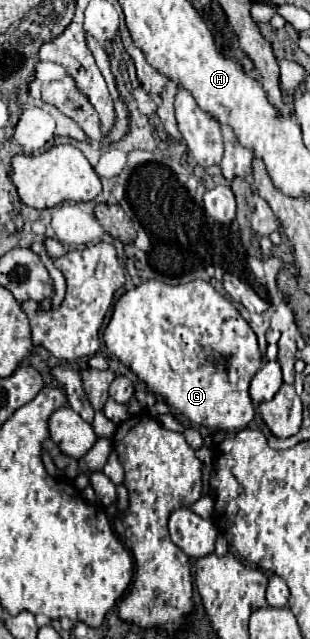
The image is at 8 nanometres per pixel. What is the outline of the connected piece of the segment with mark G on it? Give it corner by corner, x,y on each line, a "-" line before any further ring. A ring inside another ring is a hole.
145,279
139,287
125,291
117,299
103,337
109,353
121,359
149,391
161,395
171,409
181,411
191,423
209,429
237,431
247,427
253,419
255,407
249,397
249,383
263,365
257,335
211,283
195,279
185,285
167,285
157,279

